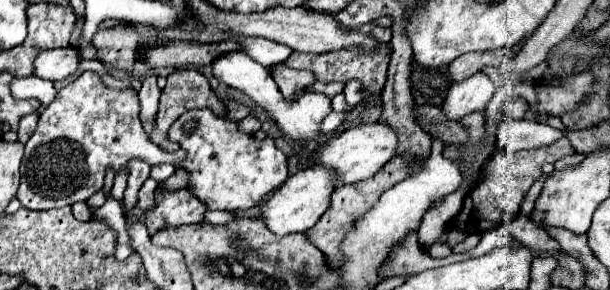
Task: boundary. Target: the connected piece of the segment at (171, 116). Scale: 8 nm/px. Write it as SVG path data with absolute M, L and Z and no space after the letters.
M192 69L172 73L172 75L168 77L168 83L166 83L162 95L160 95L160 109L158 109L158 117L156 117L154 129L152 129L152 133L150 133L150 141L156 143L156 145L158 145L160 149L164 149L164 151L178 151L180 145L178 145L178 143L170 143L168 137L166 137L166 133L168 133L170 125L172 125L182 113L186 113L186 111L190 111L190 109L194 109L194 107L210 107L216 115L225 115L228 112L227 107L221 99L210 89L208 80L202 73L192 71Z

